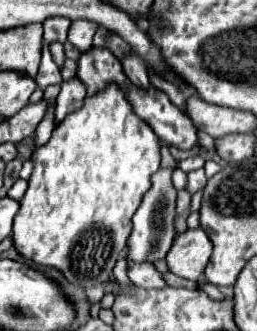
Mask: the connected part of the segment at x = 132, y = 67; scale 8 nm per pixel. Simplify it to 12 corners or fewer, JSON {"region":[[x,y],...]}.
{"region":[[136,54],[126,56],[122,66],[134,86],[150,88],[148,72]]}

